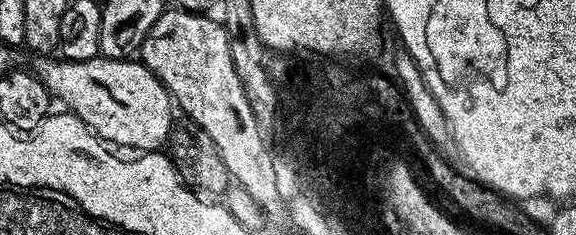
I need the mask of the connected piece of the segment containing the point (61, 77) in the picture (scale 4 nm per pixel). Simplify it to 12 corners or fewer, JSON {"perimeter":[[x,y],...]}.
{"perimeter":[[40,58],[48,92],[101,140],[140,154],[174,101],[139,59]]}

